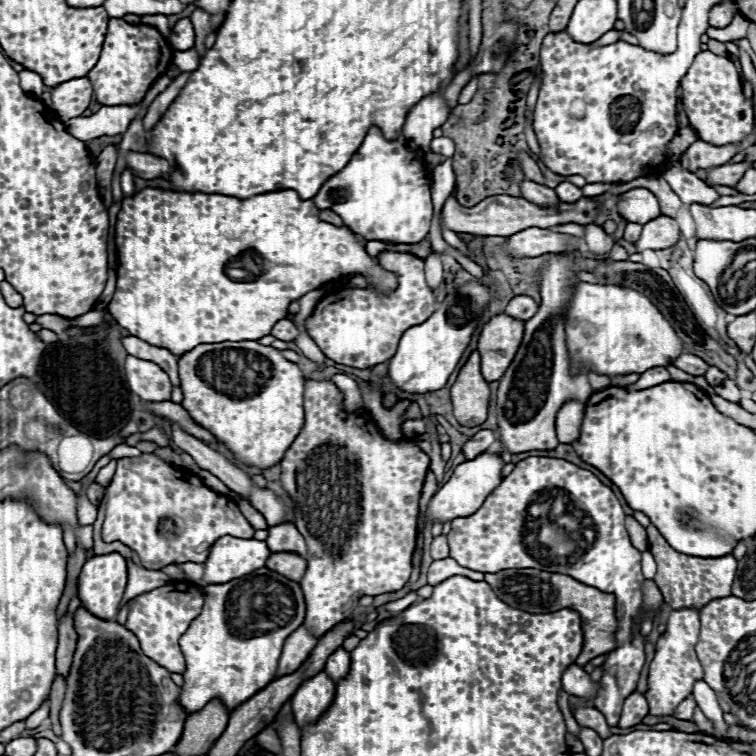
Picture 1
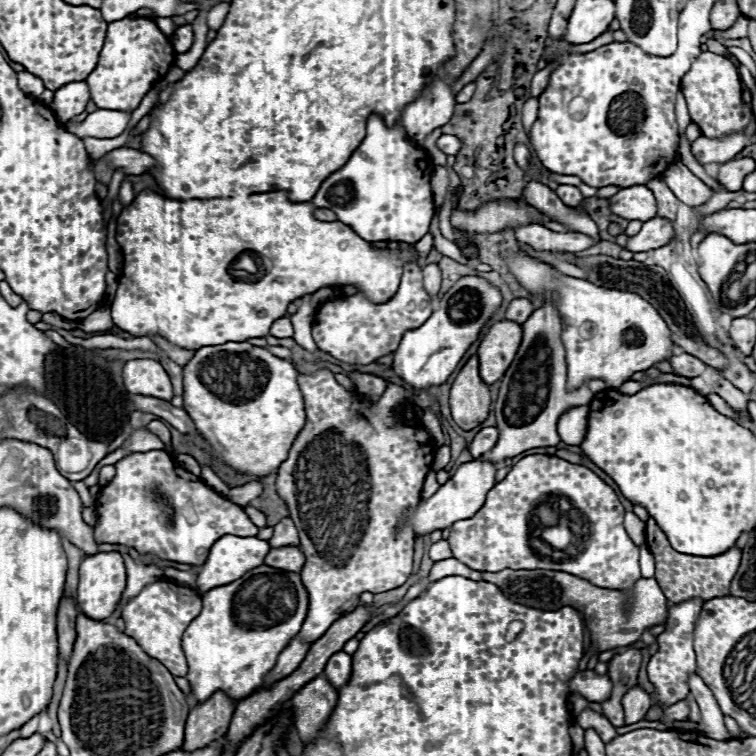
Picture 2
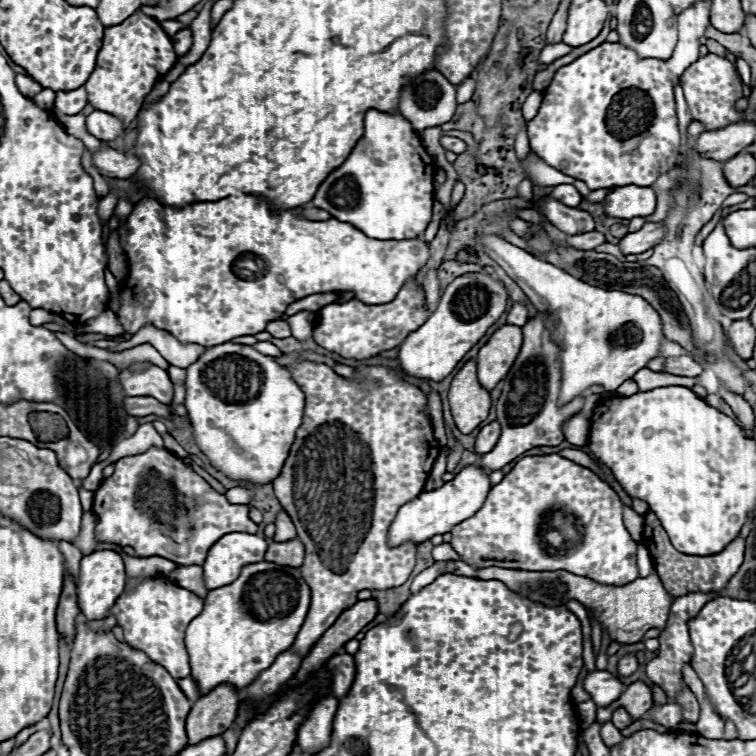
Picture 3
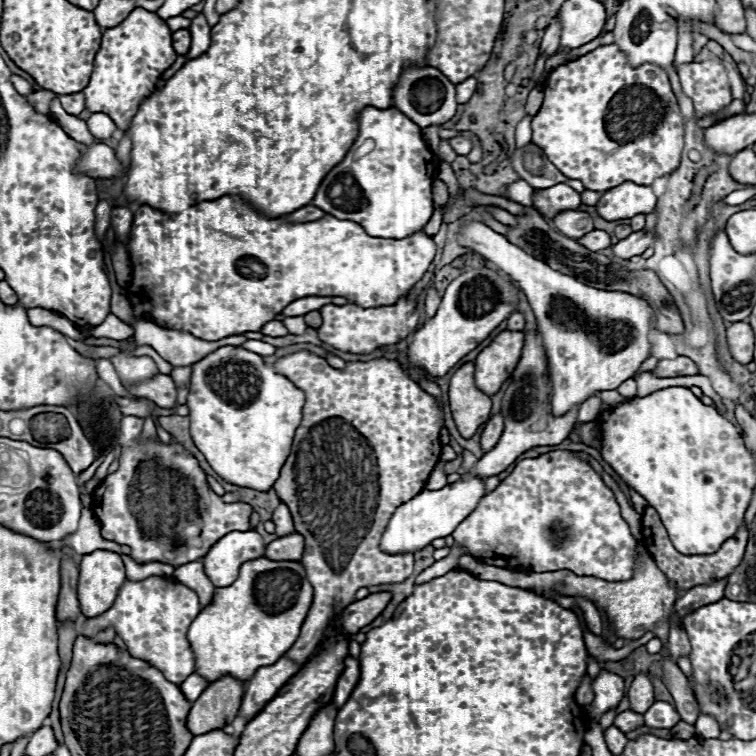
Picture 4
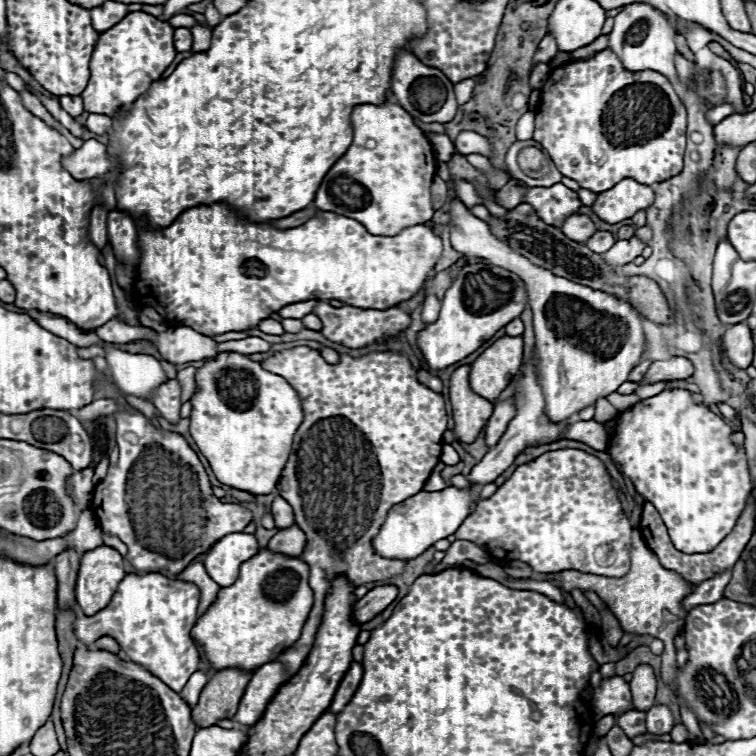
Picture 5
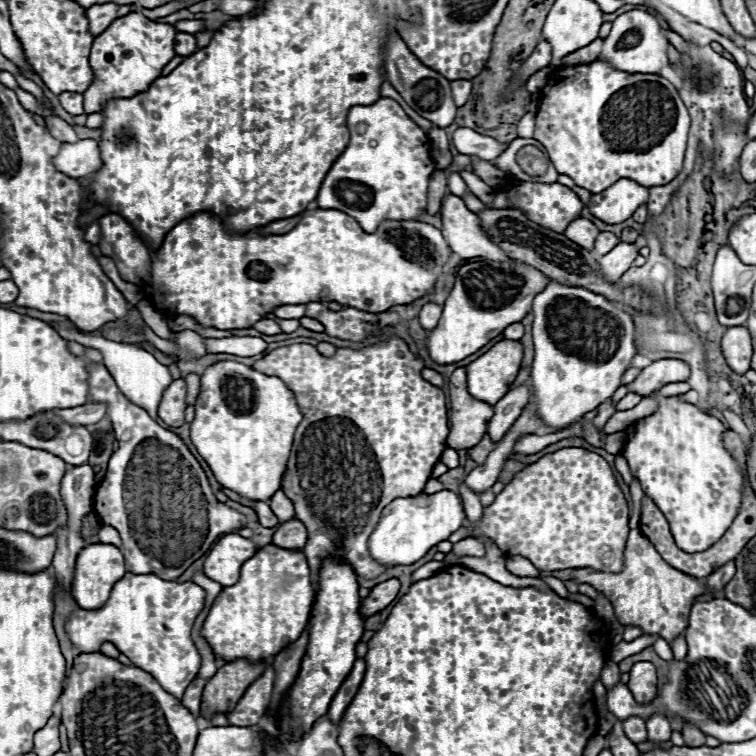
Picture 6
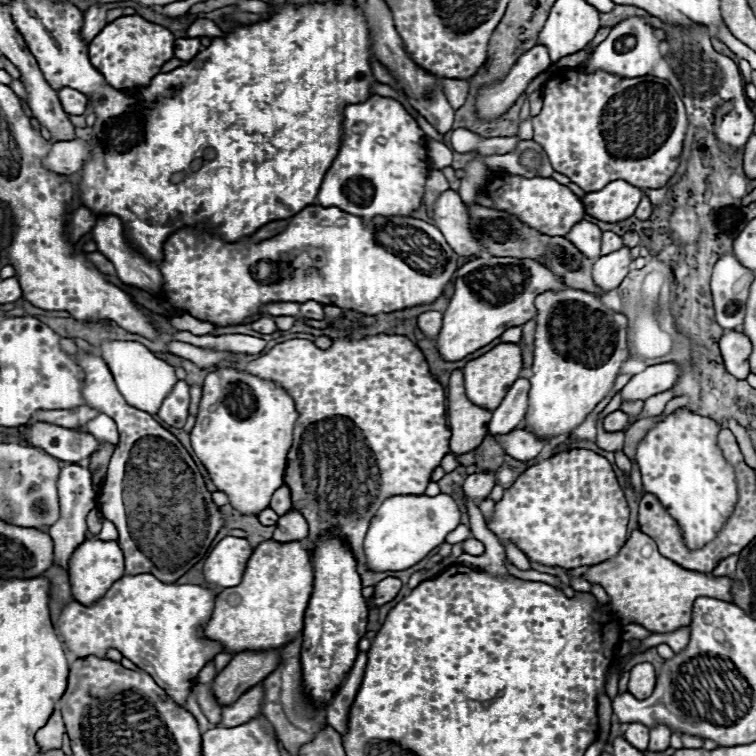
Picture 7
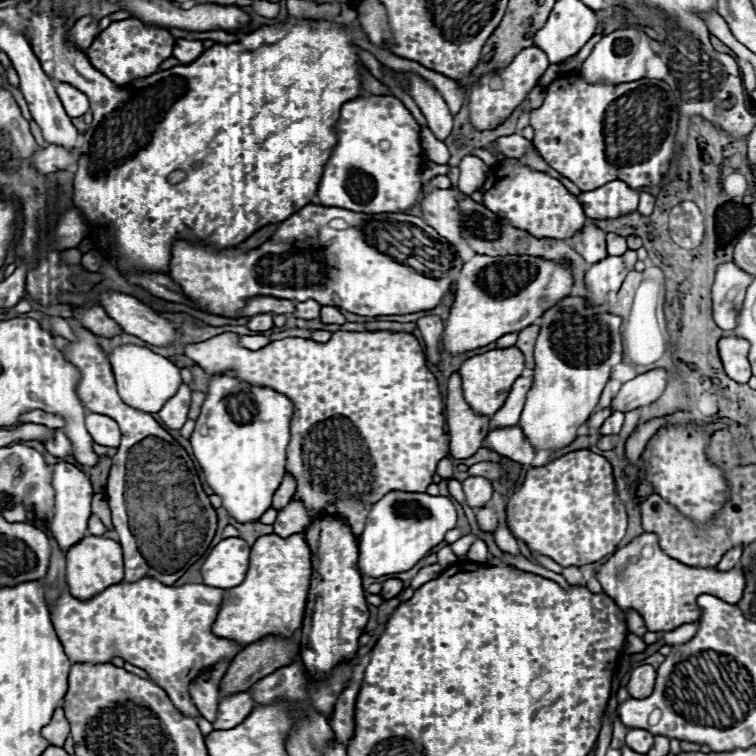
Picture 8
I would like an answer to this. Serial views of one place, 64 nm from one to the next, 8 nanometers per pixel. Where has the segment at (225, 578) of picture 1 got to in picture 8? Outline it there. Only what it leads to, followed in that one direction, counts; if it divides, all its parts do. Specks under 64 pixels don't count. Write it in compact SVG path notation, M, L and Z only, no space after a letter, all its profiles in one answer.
M226 538L218 542L200 568L204 584L222 590L238 586L248 570L248 554L250 546L242 538Z

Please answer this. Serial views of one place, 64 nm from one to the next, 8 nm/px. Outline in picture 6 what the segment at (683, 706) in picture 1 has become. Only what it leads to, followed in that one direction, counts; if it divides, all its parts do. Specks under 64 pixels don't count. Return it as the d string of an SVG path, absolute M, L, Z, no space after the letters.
M654 714L648 722L648 740L654 744L662 744L666 740L670 740L672 728L670 728L670 720L662 714Z

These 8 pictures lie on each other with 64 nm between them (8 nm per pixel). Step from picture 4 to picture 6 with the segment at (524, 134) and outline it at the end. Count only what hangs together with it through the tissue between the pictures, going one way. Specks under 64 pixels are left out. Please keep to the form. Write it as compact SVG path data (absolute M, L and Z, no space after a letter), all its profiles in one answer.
M526 114L518 122L518 138L532 138L532 132L534 132L534 116Z

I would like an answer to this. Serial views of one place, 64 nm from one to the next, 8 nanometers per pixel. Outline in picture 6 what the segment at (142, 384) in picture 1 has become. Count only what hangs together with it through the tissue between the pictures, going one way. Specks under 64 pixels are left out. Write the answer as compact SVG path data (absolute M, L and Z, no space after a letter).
M180 378L166 388L158 408L158 416L168 426L178 428L184 424L184 410L186 410L186 382Z

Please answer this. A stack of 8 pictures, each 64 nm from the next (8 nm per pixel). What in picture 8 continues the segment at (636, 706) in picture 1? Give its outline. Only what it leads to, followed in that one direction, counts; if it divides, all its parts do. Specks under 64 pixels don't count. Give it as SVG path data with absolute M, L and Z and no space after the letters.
M650 664L644 666L636 666L632 670L630 682L628 682L628 692L632 698L646 698L648 694L652 694L654 688L654 680L656 680L656 670Z

